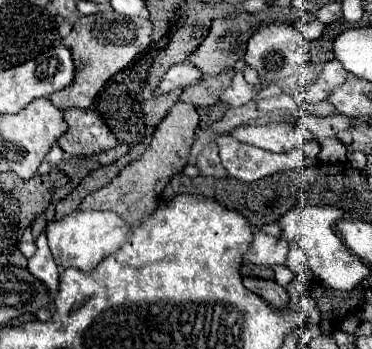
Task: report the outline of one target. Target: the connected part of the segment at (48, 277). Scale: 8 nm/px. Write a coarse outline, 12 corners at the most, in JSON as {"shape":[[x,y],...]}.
{"shape":[[45,231],[36,240],[28,270],[48,286],[52,302],[58,292],[58,268],[48,250]]}

